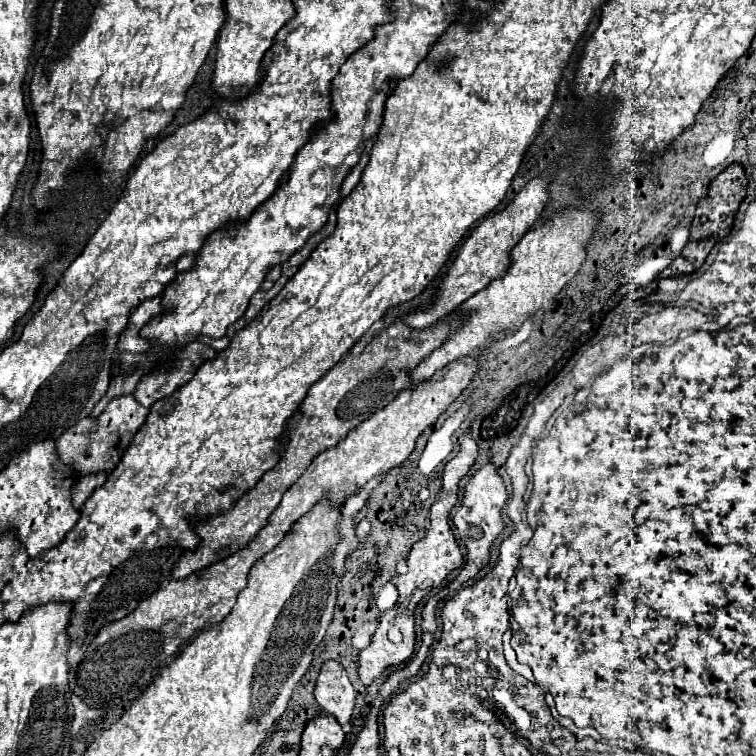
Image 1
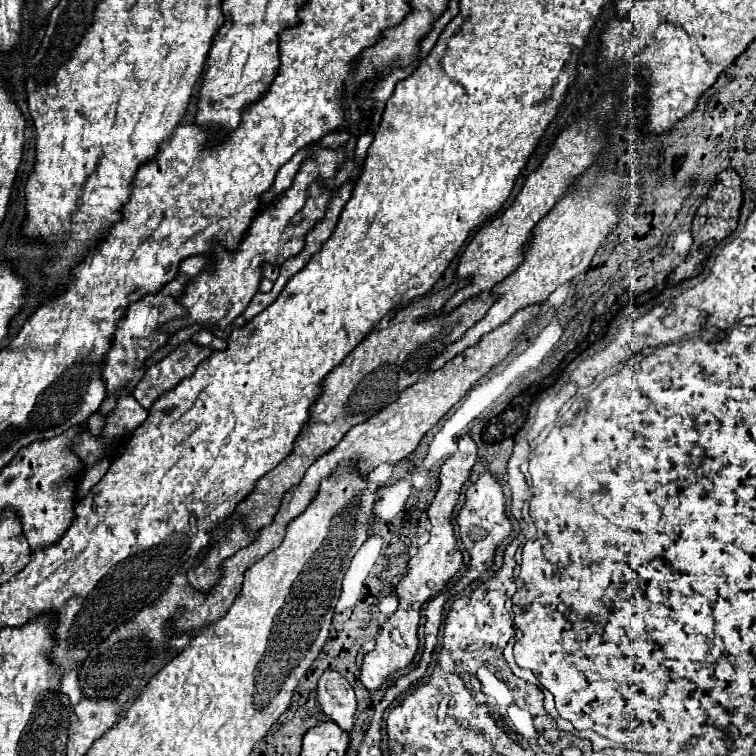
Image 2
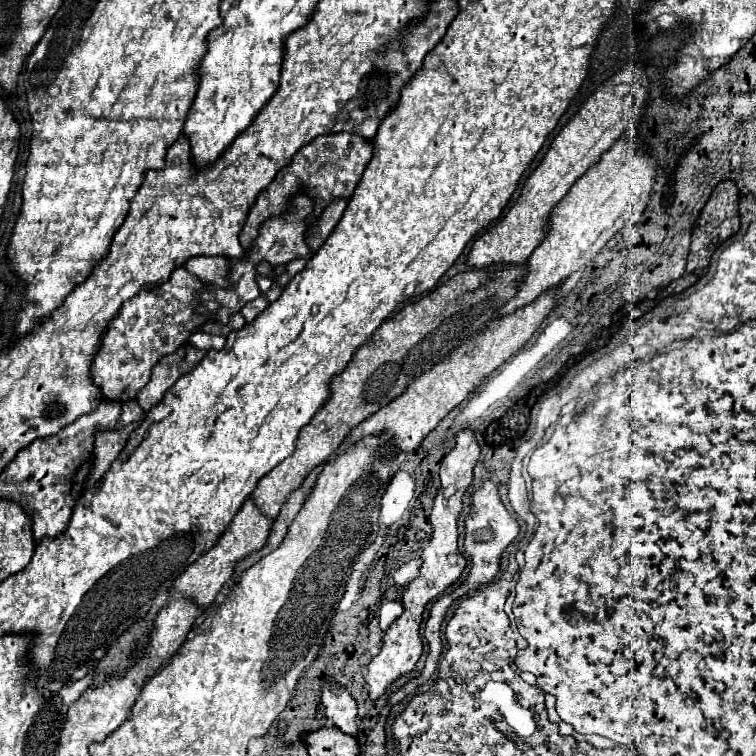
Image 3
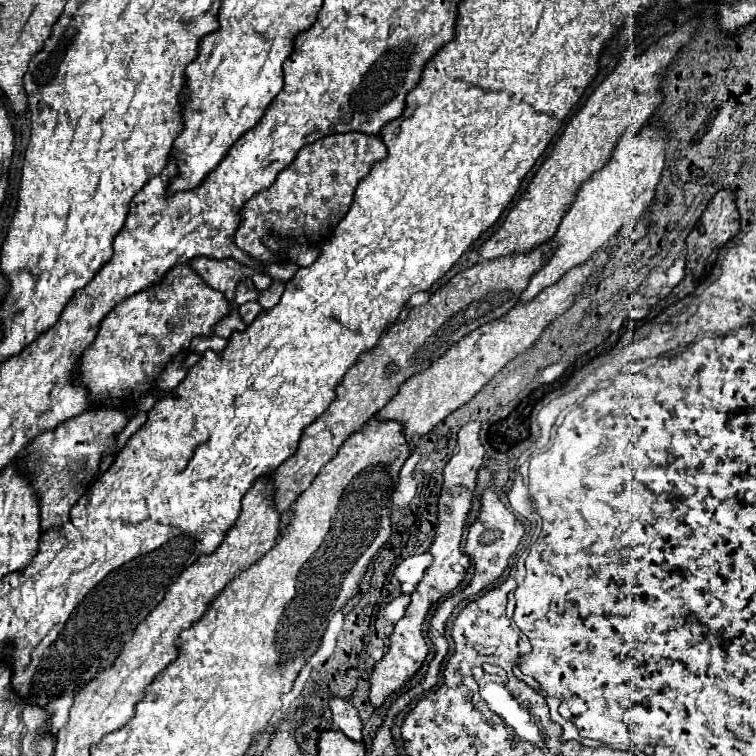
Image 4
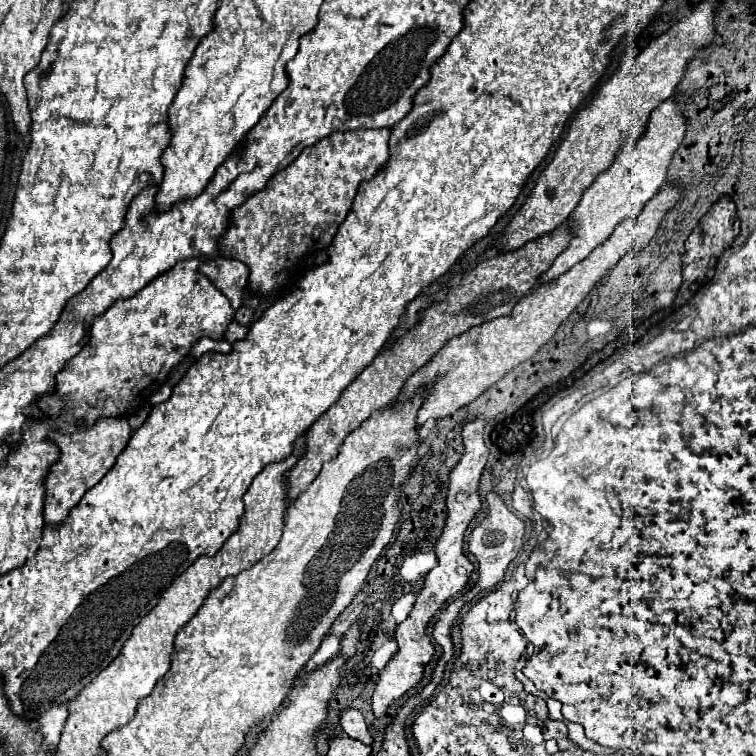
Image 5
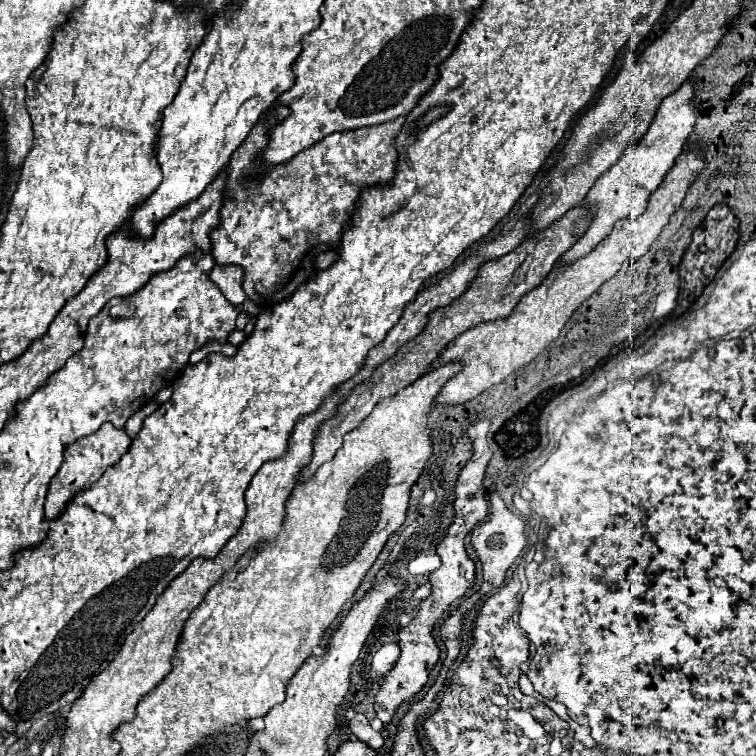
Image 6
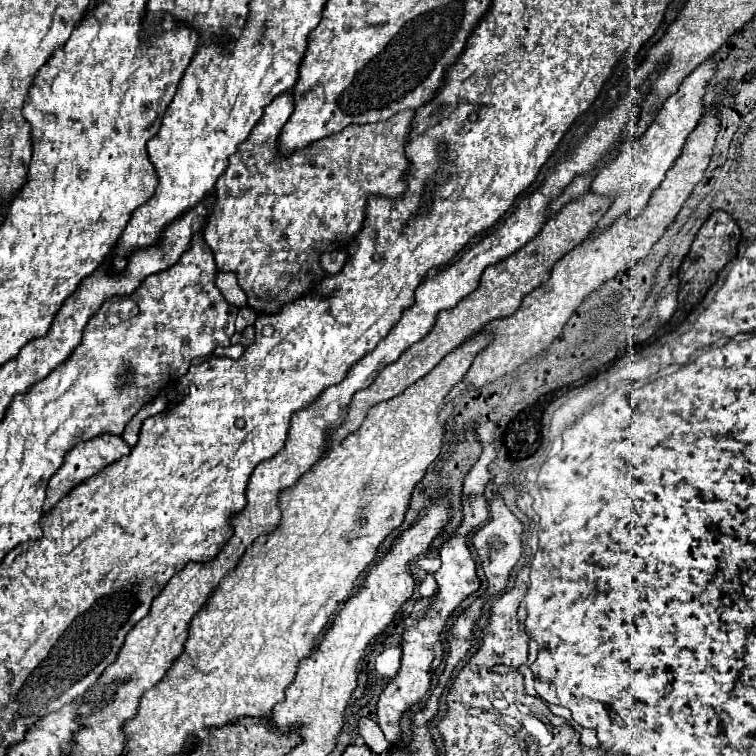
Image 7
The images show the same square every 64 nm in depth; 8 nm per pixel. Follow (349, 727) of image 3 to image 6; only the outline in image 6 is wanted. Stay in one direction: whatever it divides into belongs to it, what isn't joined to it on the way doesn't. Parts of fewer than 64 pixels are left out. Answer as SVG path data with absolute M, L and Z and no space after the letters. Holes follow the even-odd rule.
M354 716L354 718L350 720L350 730L352 730L352 734L354 734L358 740L366 742L366 744L368 744L370 748L374 748L374 750L380 750L380 748L384 746L382 734L376 732L376 730L370 726L370 722L368 722L366 716Z

